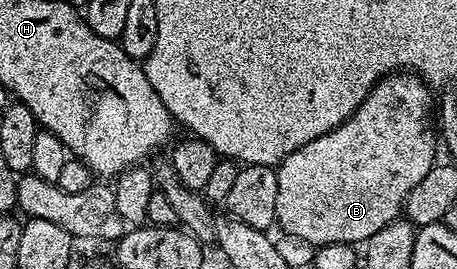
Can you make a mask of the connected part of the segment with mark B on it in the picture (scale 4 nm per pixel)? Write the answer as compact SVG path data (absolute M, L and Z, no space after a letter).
M411 70L392 72L389 76L384 76L364 95L364 101L358 106L358 110L354 110L354 114L350 118L346 118L346 122L342 122L334 130L322 134L322 138L314 138L314 142L306 142L306 146L294 150L286 159L280 161L276 168L276 177L278 178L276 224L278 228L281 228L284 232L289 232L296 240L305 240L306 243L312 244L311 246L322 244L351 244L356 246L361 242L368 241L374 234L378 234L378 230L382 230L382 226L386 226L391 220L397 219L401 215L404 199L408 197L410 190L414 190L414 186L418 186L418 182L422 182L422 178L426 178L426 174L430 174L432 165L437 163L438 160L438 156L436 156L438 128L434 123L434 96L432 100L431 91L433 92L433 89Z

